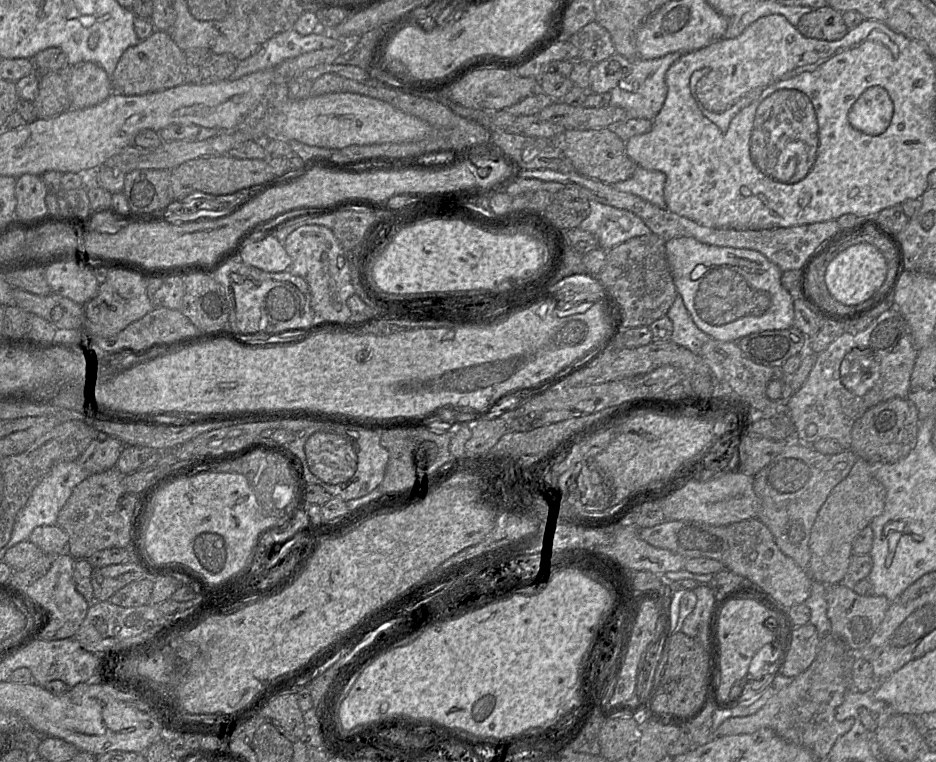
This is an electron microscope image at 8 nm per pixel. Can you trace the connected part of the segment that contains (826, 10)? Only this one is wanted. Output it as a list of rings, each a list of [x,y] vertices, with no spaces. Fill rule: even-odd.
[[[829,5],[803,15],[798,22],[797,29],[805,37],[827,41],[840,40],[849,30],[842,13]]]

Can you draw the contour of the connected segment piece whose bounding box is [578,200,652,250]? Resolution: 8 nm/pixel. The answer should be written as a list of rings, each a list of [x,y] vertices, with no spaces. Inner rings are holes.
[[[589,201],[590,213],[578,226],[594,234],[604,250],[638,236],[648,235],[650,228],[634,213],[600,202]]]

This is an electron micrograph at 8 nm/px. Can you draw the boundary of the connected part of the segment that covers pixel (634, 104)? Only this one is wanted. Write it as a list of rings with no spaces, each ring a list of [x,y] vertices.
[[[673,52],[655,59],[638,57],[633,60],[631,73],[610,90],[611,101],[609,105],[625,109],[628,113],[628,119],[645,118],[653,120],[660,112],[667,96],[666,72],[683,54],[685,53]]]

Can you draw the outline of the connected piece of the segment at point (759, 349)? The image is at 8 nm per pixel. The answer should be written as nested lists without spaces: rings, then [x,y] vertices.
[[[792,326],[788,329],[752,333],[740,338],[737,343],[754,362],[781,367],[791,356],[807,350],[808,337]]]

